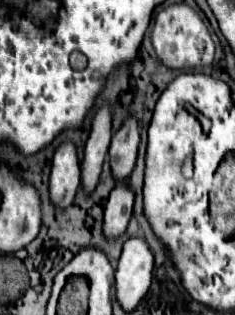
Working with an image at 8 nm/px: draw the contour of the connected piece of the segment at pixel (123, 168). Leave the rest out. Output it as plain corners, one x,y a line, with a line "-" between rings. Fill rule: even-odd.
129,114
123,126
113,134
109,146
109,160
111,160
111,170
115,180
127,180
129,174
133,172
139,140
141,140
139,118
135,114

